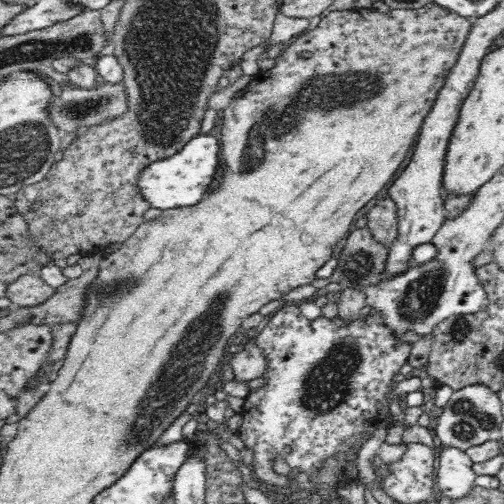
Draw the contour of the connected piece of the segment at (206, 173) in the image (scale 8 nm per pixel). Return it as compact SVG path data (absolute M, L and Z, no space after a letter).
M199 134L189 140L182 150L164 161L153 162L141 174L141 195L151 204L152 208L180 209L197 205L212 189L216 178L216 170L222 166L220 141L209 134Z

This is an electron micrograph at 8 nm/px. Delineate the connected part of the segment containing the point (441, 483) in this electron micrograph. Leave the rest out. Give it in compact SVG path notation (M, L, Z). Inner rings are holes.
M442 446L438 457L438 488L442 496L457 501L464 498L476 486L473 460L462 449Z

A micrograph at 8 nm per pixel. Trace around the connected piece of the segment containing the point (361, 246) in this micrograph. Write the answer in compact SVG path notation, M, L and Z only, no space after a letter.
M366 227L353 228L348 236L341 243L343 245L338 266L330 278L315 279L311 285L318 288L319 291L325 288L329 283L338 283L343 289L356 288L364 291L368 286L378 283L384 278L388 266L389 248L375 242L372 239L372 233L368 233Z

